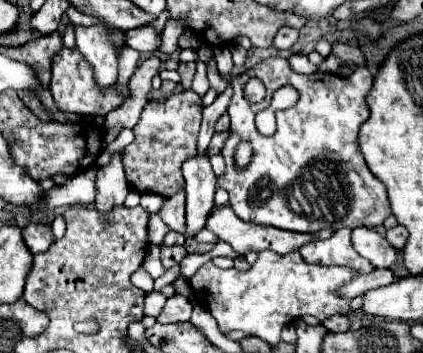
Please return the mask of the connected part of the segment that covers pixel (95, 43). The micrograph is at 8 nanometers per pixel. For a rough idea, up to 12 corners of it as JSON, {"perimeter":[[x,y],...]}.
{"perimeter":[[76,27],[76,45],[100,91],[116,83],[124,31]]}

